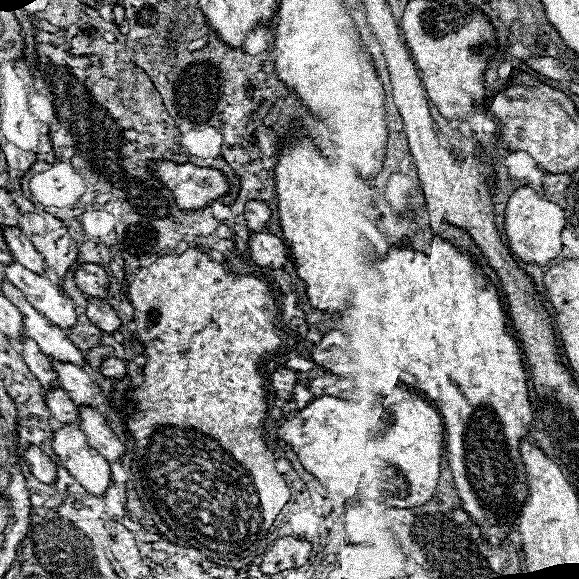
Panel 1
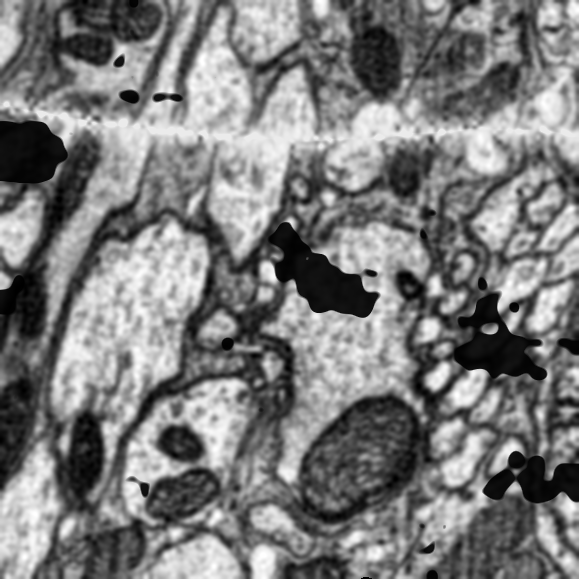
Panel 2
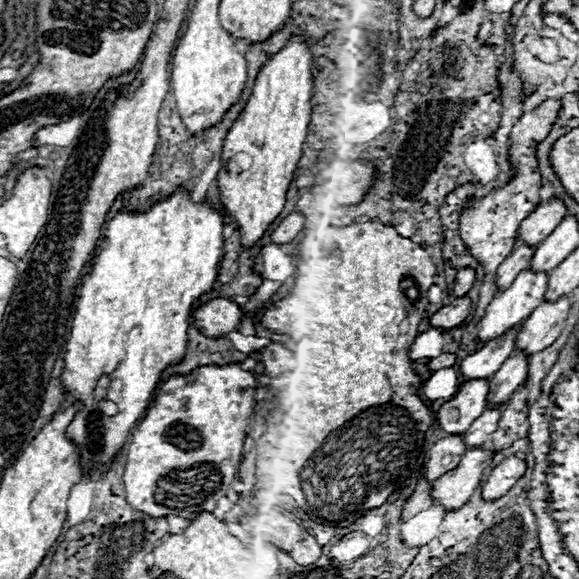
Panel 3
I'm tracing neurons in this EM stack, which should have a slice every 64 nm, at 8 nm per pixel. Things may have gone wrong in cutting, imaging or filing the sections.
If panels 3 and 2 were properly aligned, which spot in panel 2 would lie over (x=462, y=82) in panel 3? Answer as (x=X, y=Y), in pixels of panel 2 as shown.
(x=472, y=74)

